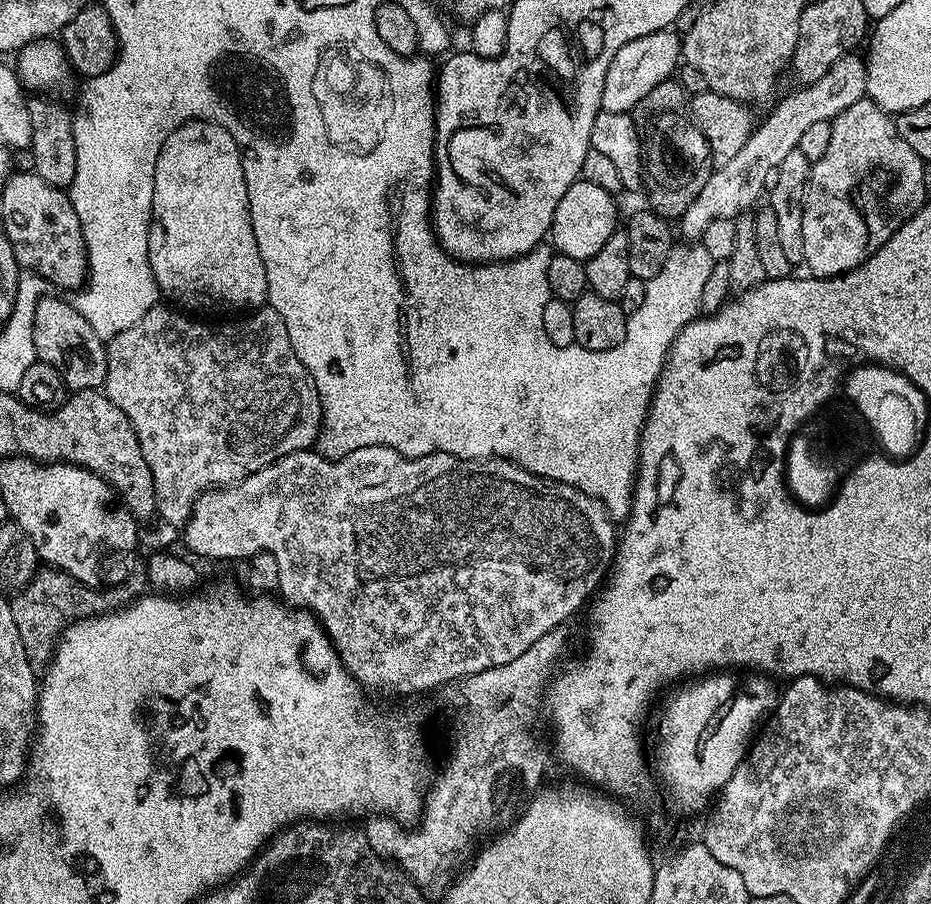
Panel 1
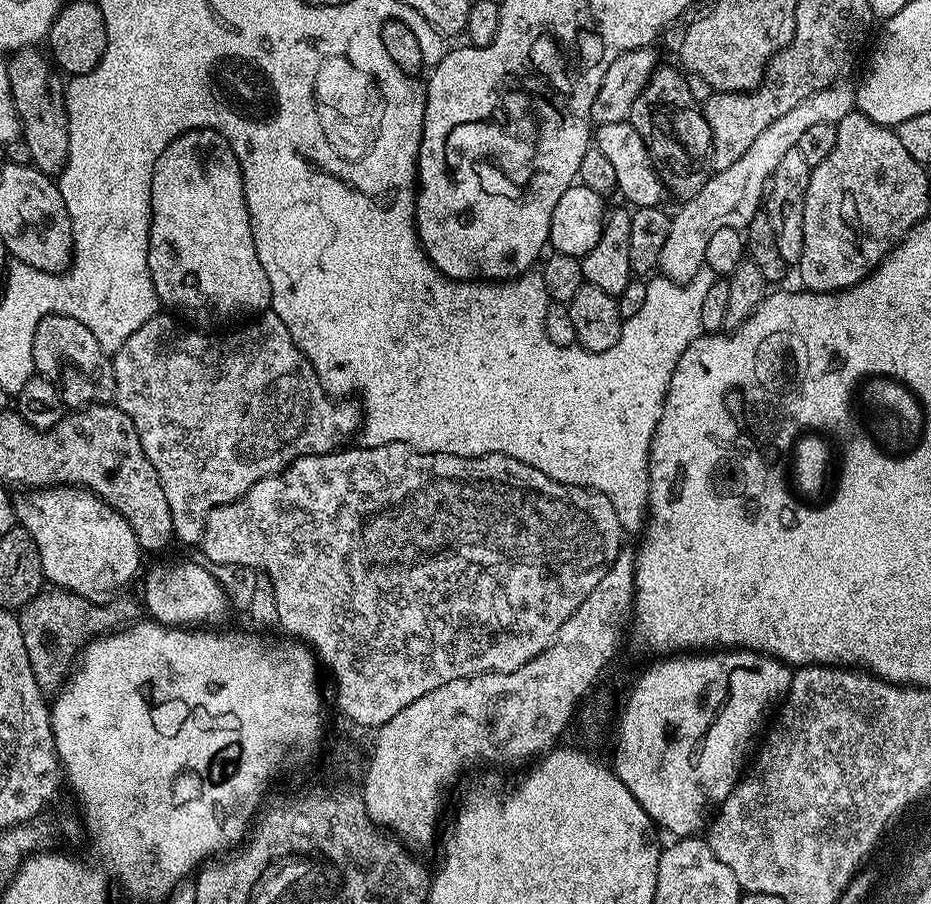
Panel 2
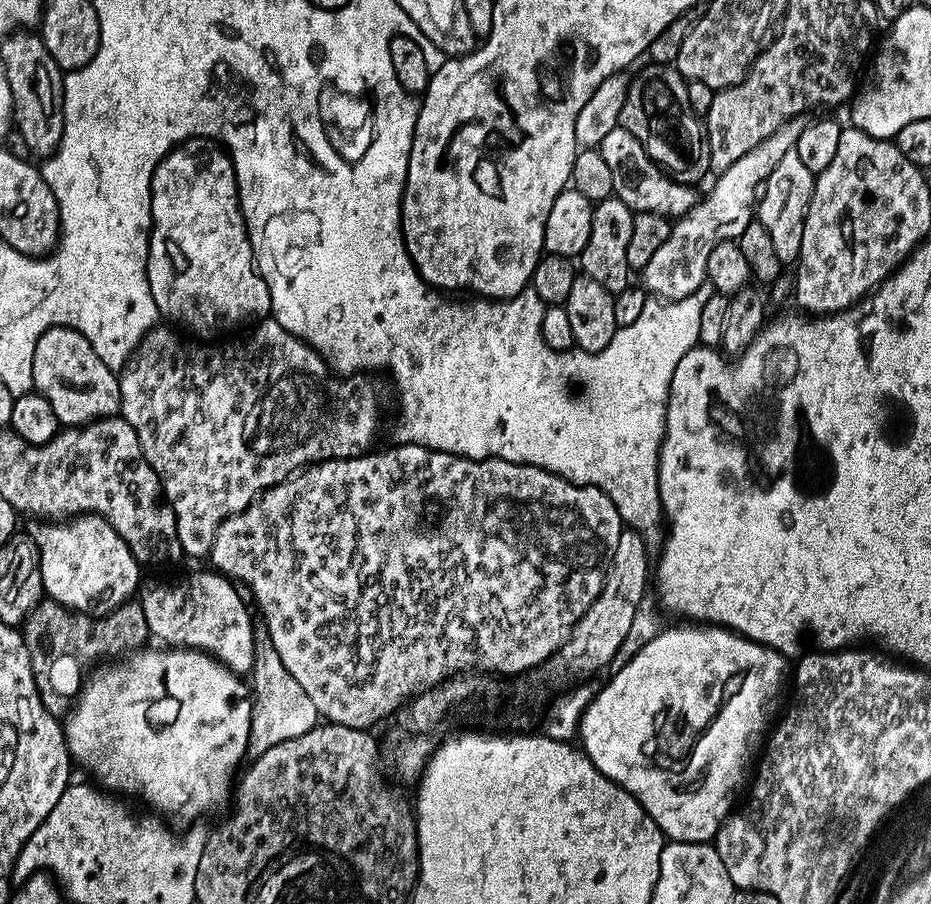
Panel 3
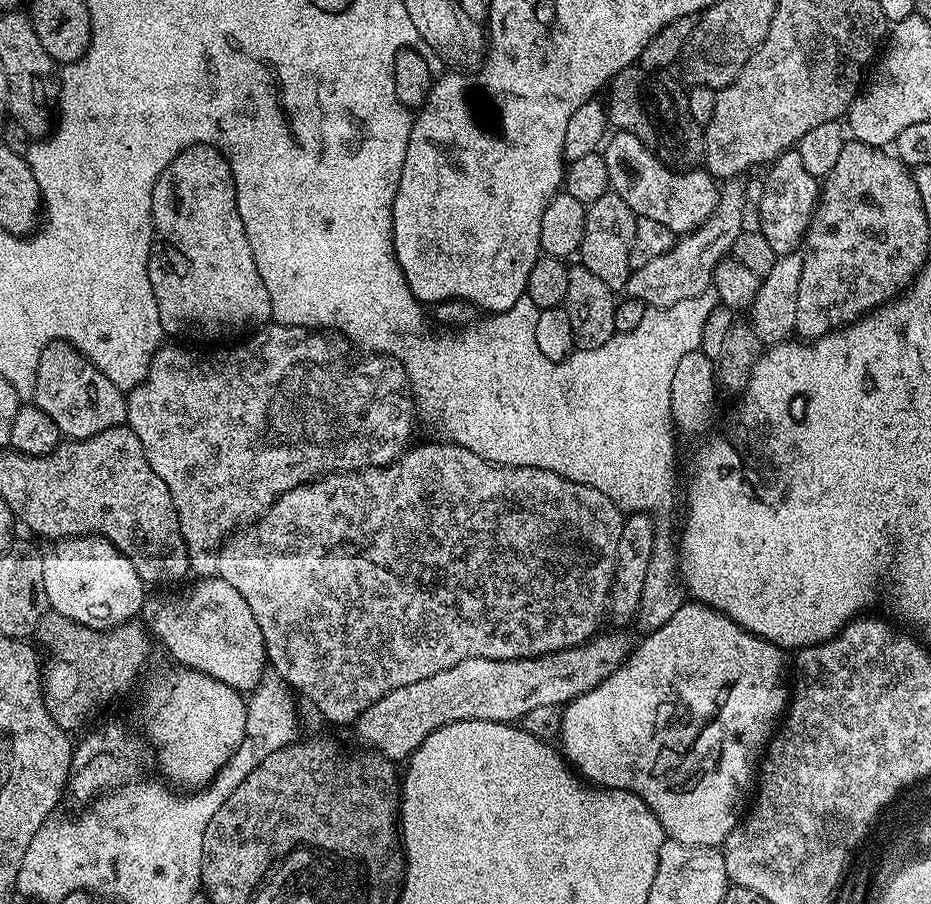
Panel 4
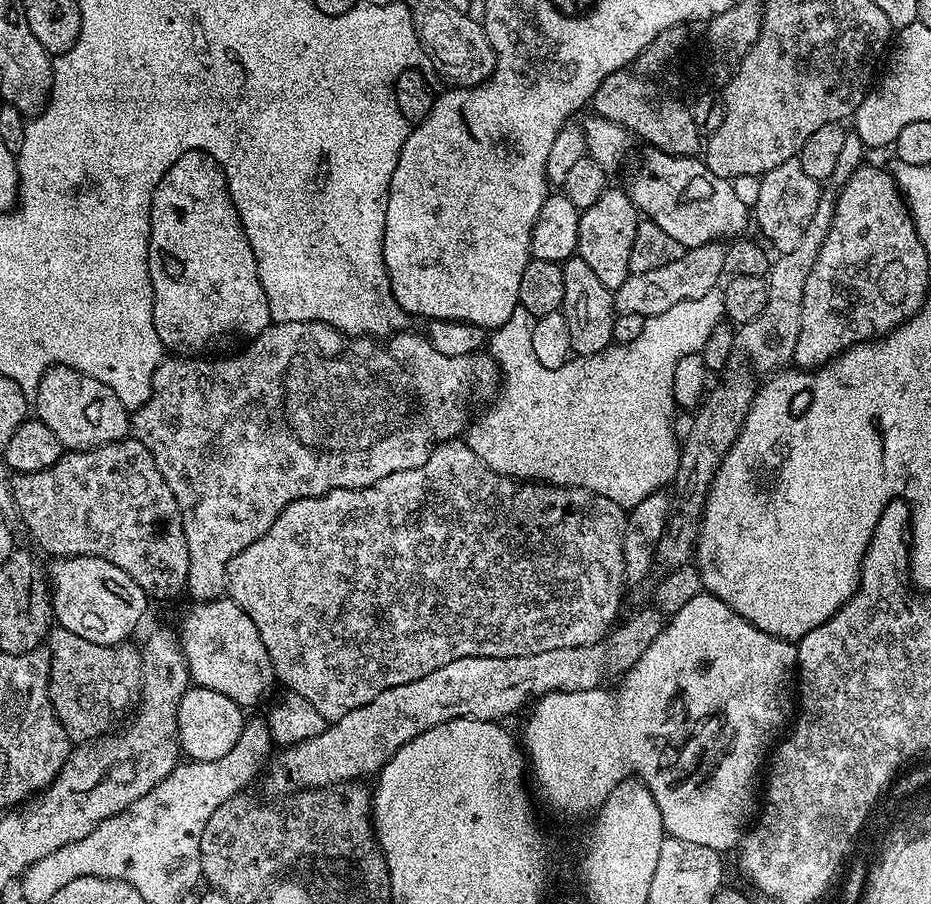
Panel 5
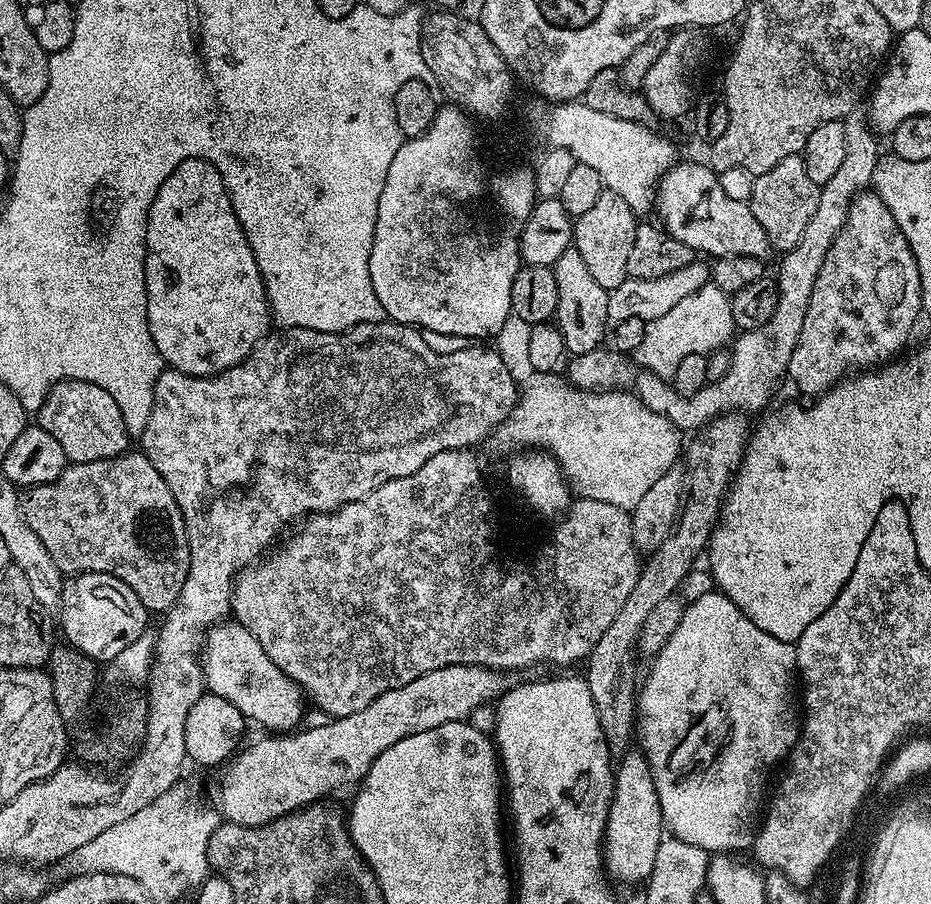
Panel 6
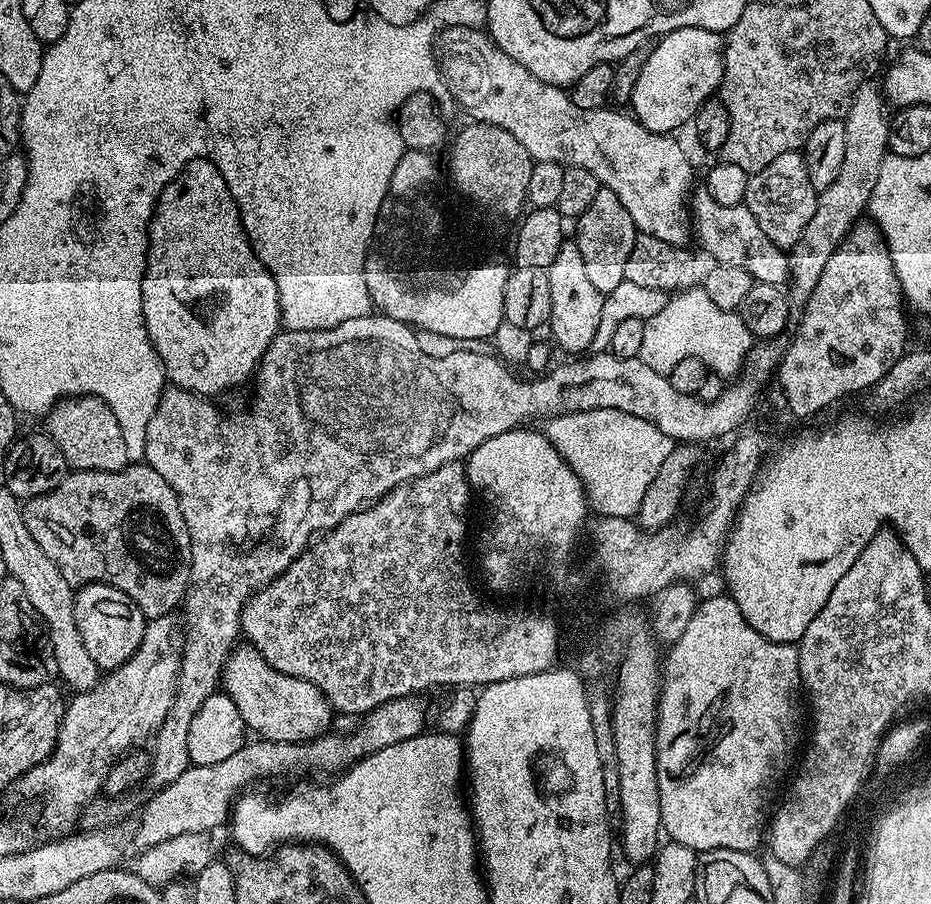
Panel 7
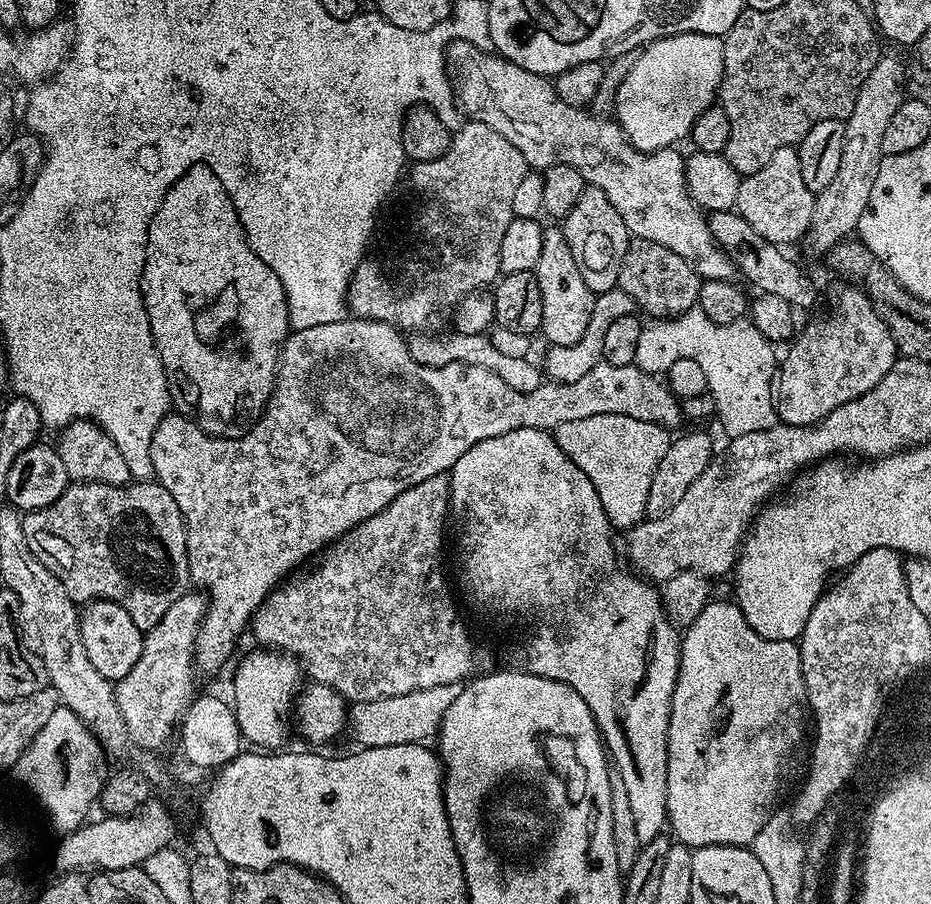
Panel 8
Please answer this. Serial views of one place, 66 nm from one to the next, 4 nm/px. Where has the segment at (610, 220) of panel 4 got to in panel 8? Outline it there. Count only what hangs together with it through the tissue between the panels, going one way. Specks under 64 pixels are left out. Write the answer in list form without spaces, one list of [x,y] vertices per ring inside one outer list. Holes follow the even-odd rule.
[[[585,187],[582,198],[574,204],[574,210],[563,217],[564,237],[574,254],[574,262],[578,262],[578,270],[582,270],[582,278],[586,286],[597,294],[610,291],[618,285],[618,270],[622,270],[622,258],[626,258],[629,234],[626,222],[622,222],[622,214],[614,210],[614,205],[602,190]]]

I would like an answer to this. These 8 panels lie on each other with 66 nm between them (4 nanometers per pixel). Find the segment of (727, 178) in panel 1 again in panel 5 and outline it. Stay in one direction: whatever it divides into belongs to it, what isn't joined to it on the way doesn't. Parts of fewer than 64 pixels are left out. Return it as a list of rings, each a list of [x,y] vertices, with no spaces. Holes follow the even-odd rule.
[[[720,242],[703,244],[685,250],[678,262],[658,266],[658,270],[646,270],[646,274],[629,273],[626,282],[613,293],[617,313],[642,314],[646,318],[657,316],[670,310],[670,306],[678,306],[678,302],[710,294],[710,290],[714,290],[721,283],[720,276],[725,275],[724,250],[725,245]]]

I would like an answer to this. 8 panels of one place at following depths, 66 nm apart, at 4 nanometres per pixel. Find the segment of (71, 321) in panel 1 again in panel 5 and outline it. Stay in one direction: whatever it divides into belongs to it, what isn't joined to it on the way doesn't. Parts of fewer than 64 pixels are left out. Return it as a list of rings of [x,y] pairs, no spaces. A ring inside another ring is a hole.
[[[54,364],[44,371],[34,397],[34,416],[50,426],[58,442],[73,452],[85,452],[125,439],[130,432],[130,410],[118,402],[118,394],[106,382],[98,382],[98,378],[90,378],[90,374],[82,374],[64,364]]]

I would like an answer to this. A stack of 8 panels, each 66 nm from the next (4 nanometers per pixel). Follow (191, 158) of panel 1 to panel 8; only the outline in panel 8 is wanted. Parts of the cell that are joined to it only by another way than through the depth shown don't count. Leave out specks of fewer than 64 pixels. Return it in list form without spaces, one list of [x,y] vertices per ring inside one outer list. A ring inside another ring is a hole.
[[[195,164],[178,178],[170,186],[170,190],[162,198],[158,210],[148,227],[148,249],[146,250],[146,262],[144,263],[144,273],[140,279],[140,293],[144,296],[144,305],[148,311],[148,321],[152,337],[156,343],[158,354],[162,358],[164,373],[168,375],[168,383],[192,408],[197,408],[204,416],[209,416],[212,420],[221,420],[224,424],[232,424],[235,420],[248,420],[259,417],[260,413],[268,407],[268,399],[272,396],[272,389],[276,386],[276,369],[280,363],[280,349],[284,347],[285,341],[290,335],[290,325],[288,323],[288,299],[286,290],[282,282],[278,282],[278,274],[250,250],[250,242],[244,233],[244,227],[240,221],[238,210],[226,194],[226,186],[210,170],[208,164]]]

